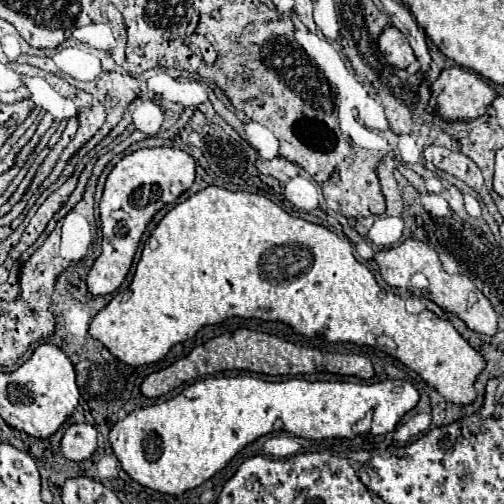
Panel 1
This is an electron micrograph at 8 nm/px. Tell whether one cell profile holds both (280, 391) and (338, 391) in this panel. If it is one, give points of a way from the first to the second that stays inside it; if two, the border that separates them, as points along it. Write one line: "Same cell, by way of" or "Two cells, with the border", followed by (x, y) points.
Same cell, by way of (306, 399), (329, 386)

